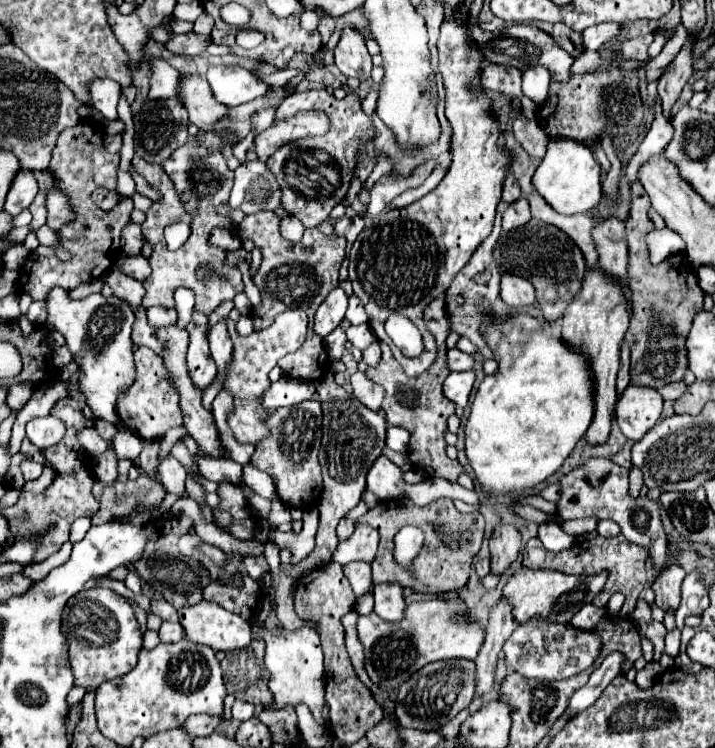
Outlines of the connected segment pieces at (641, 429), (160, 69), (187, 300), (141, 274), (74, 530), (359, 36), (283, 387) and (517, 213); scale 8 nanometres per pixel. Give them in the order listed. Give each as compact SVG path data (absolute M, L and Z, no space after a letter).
M628 385L616 405L616 421L622 433L632 441L640 441L660 419L662 403L656 389Z
M150 57L150 91L148 99L158 99L158 97L172 97L178 95L180 91L180 73L164 63L160 57Z
M180 287L174 295L176 299L176 311L178 311L178 323L176 327L184 329L190 319L192 319L192 307L194 307L194 293L192 289L186 289L186 287Z
M126 257L124 263L120 265L120 271L132 275L138 281L144 281L150 275L150 265L148 265L148 259L144 257Z
M87 517L77 519L71 526L69 541L74 544L83 539L87 531L91 528L91 520Z
M346 25L342 29L342 37L334 47L334 57L336 57L336 67L340 69L342 75L356 77L360 81L370 77L372 59L366 49L366 37L358 27Z
M280 377L276 383L268 387L262 395L262 407L266 409L278 409L278 407L290 407L298 405L306 399L312 399L316 393L314 383L306 383L302 379L290 379L290 377Z
M520 197L514 203L510 203L508 209L502 213L502 227L504 227L504 231L510 231L514 227L522 227L528 221L530 221L530 205L526 203L524 197Z

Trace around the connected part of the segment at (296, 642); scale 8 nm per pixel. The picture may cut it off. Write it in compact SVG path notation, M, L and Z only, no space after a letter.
M304 627L300 631L286 631L270 633L264 631L266 653L264 664L269 670L268 687L274 695L272 707L282 709L286 705L296 707L298 703L306 703L314 715L314 719L326 725L326 699L324 699L324 685L326 685L326 671L322 665L322 647L320 637L316 631Z

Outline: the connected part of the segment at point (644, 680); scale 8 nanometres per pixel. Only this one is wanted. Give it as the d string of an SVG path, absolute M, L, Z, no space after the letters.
M648 663L642 671L638 671L636 683L638 683L638 687L650 687L662 673L664 673L664 669L658 663Z

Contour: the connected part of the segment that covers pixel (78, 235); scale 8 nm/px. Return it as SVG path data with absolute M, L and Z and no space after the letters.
M84 121L58 135L48 169L60 181L60 191L68 197L70 209L74 211L74 219L56 231L60 233L60 239L70 239L72 259L60 261L50 247L38 247L28 255L28 261L20 269L20 287L34 301L46 299L54 287L72 291L80 283L98 279L116 263L116 257L120 255L120 231L130 223L132 199L124 199L114 211L98 211L90 195L98 187L116 189L118 163L120 155L112 155L104 149L104 129L94 121Z

